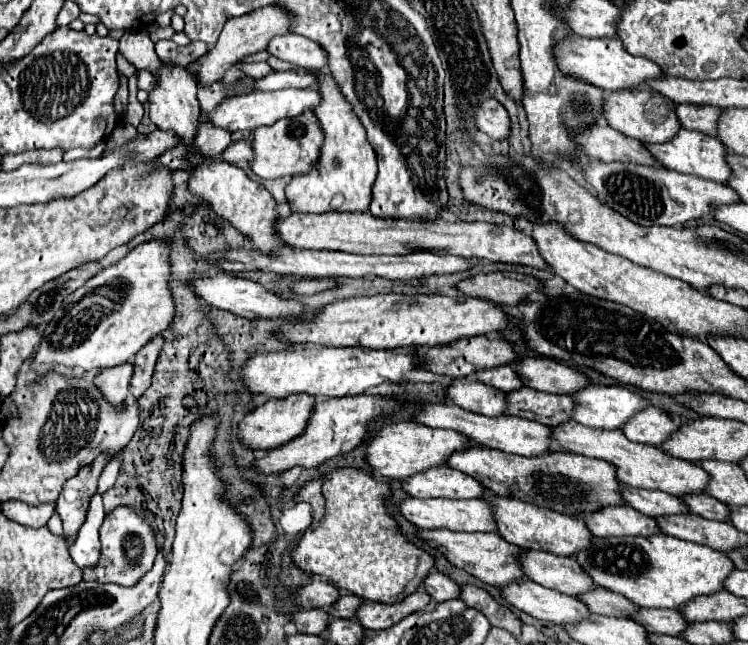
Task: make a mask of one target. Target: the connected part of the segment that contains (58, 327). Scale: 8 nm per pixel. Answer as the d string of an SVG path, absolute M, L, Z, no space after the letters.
M152 239L128 251L116 265L96 273L80 289L64 299L56 317L42 331L40 345L34 351L30 371L42 377L56 367L92 371L124 365L156 335L160 335L174 317L174 301L168 289L170 245Z

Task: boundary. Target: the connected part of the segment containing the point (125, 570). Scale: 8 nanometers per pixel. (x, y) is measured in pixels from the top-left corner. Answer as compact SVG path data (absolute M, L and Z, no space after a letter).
M118 507L114 513L110 513L104 519L100 527L100 541L102 541L102 555L98 567L84 571L84 579L92 579L98 583L134 585L146 571L152 569L152 563L158 553L152 529L142 517L138 517L128 507Z

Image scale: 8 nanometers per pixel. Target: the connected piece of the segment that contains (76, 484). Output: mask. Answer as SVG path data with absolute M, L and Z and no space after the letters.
M100 455L90 467L80 469L76 477L64 483L64 489L56 501L56 513L62 519L64 539L68 541L68 545L72 545L76 533L80 531L80 525L84 523L92 493L96 493L96 481L104 465L106 465L106 455Z

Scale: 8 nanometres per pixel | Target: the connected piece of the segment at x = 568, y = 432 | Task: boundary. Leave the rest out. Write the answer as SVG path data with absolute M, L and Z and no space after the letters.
M566 421L556 427L552 427L552 439L560 443L564 451L596 457L612 463L616 467L616 479L630 487L642 487L642 489L656 489L670 493L674 497L686 495L686 493L704 493L704 487L708 485L710 477L708 473L698 465L684 459L674 459L660 449L652 445L640 445L634 441L628 441L622 431L602 431L602 429L588 429L576 421Z

